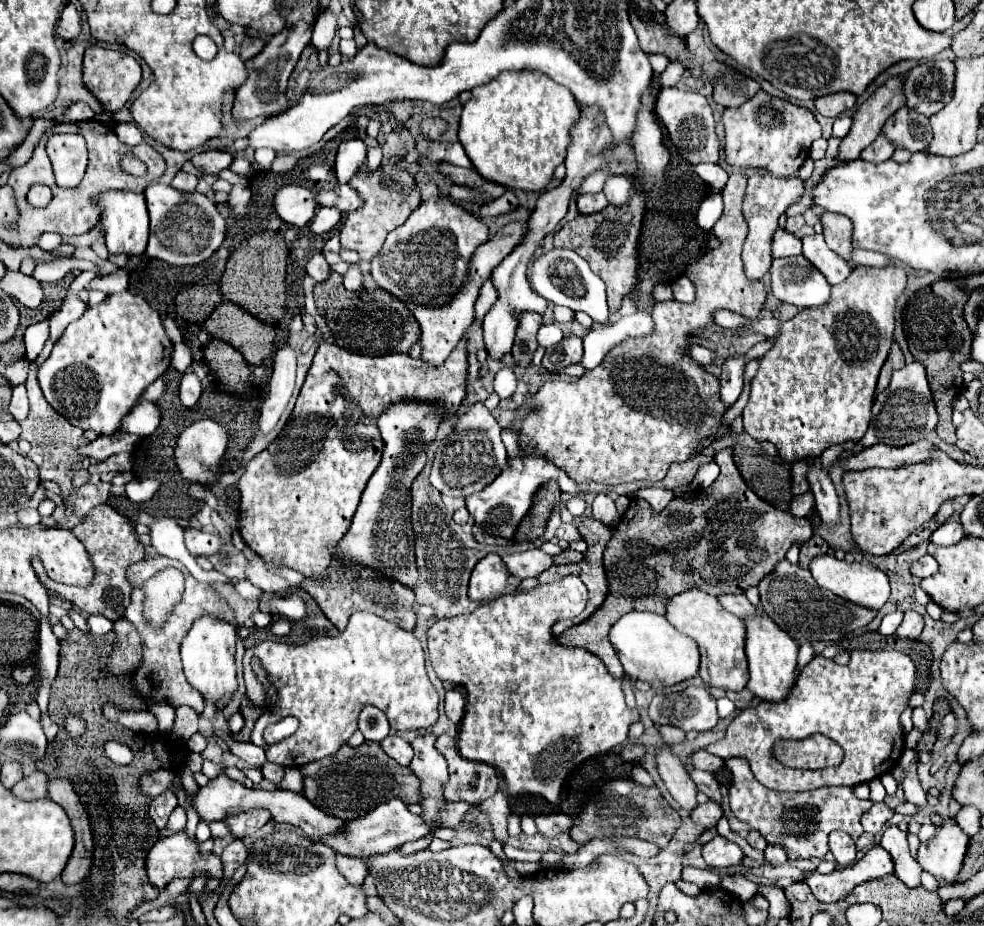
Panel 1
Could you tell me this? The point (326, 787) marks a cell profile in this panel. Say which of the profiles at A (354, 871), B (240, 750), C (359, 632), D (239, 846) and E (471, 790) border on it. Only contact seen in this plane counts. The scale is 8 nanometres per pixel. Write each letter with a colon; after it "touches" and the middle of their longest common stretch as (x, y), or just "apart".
A: apart
B: apart
C: touches (324, 756)
D: apart
E: apart

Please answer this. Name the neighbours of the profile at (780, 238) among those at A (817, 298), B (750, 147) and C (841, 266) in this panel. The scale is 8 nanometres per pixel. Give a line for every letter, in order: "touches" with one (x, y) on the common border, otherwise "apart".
A: touches (787, 257)
B: apart
C: touches (801, 246)

